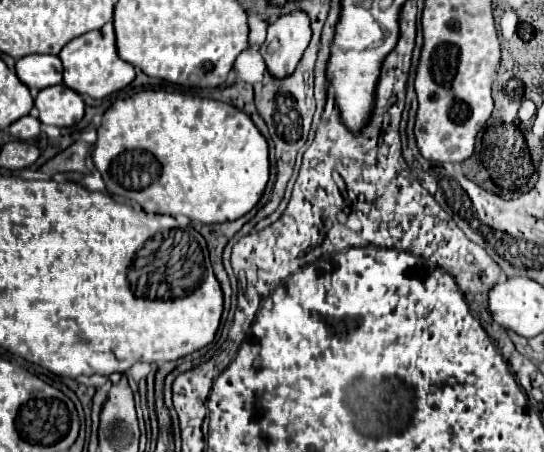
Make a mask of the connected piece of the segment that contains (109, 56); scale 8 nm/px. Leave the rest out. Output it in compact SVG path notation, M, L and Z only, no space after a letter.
M107 23L103 29L91 31L87 35L75 37L67 43L67 47L61 49L59 59L63 63L63 83L77 91L79 95L89 95L93 99L103 99L109 93L115 93L123 87L127 87L135 79L133 65L119 59L115 49L115 33L113 25Z

